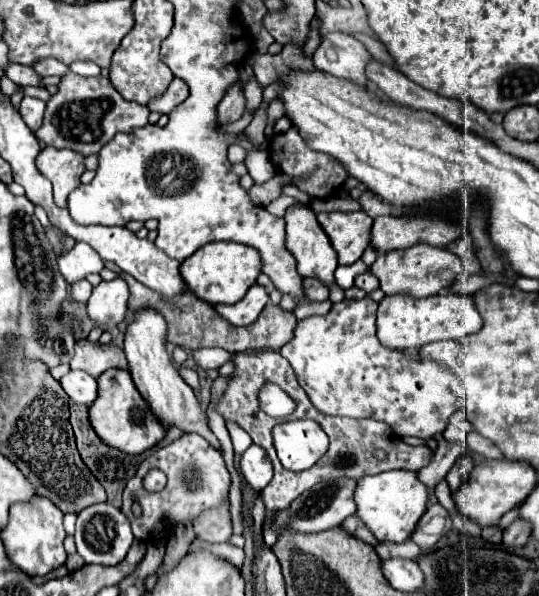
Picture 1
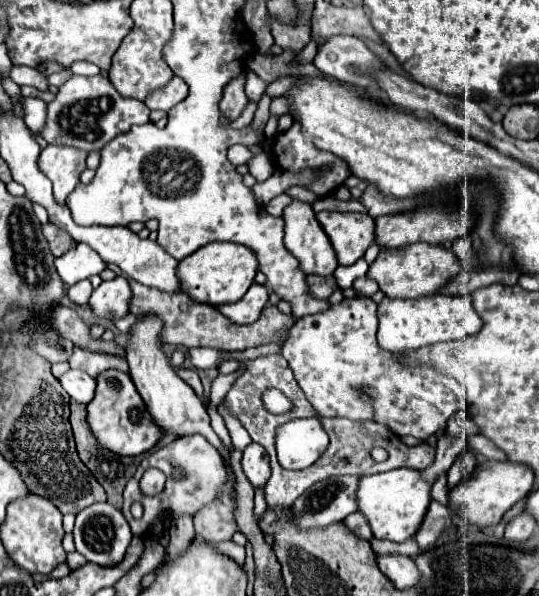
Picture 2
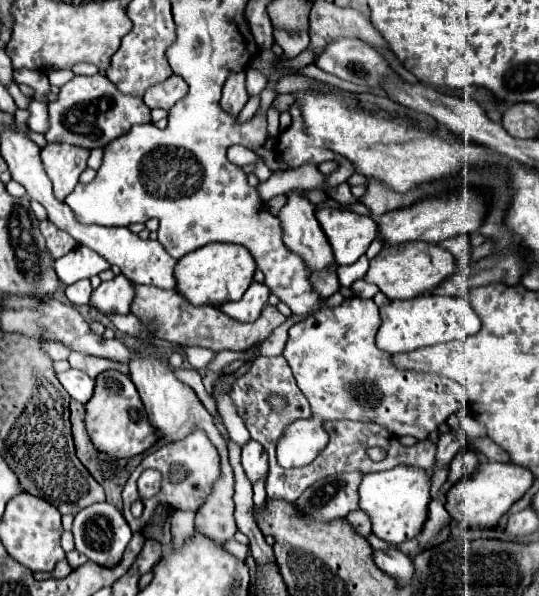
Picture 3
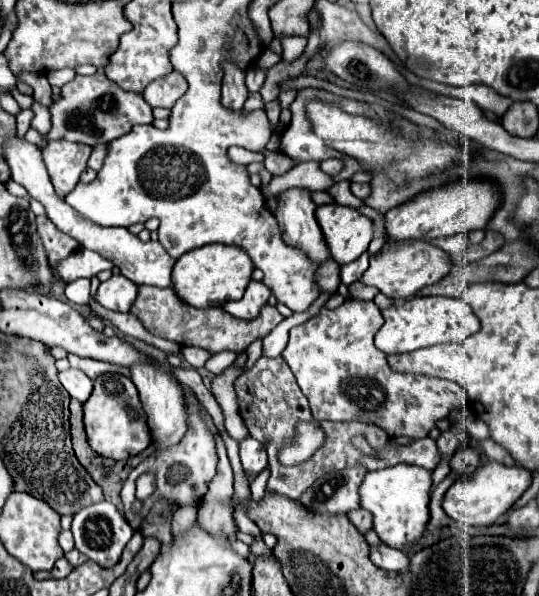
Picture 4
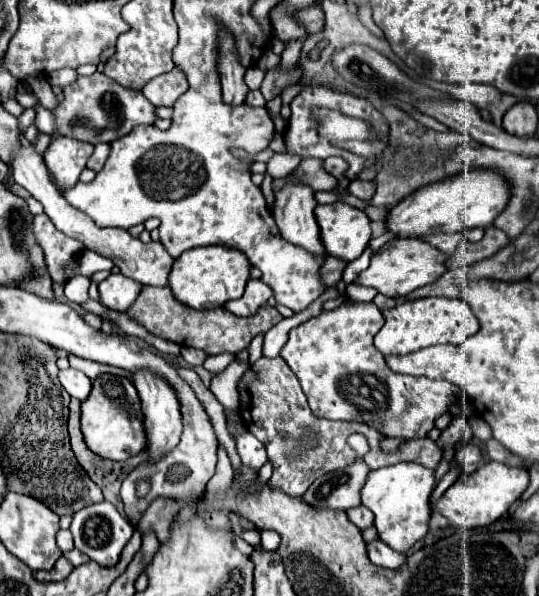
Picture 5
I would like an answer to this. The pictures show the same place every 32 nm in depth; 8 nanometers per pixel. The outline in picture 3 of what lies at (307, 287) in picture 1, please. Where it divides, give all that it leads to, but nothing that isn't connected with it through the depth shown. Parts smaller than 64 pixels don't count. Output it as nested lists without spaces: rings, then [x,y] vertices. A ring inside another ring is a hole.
[[[336,266],[326,268],[326,270],[322,270],[322,272],[314,272],[310,280],[312,280],[312,284],[316,286],[316,292],[318,292],[322,298],[332,296],[332,294],[338,292],[338,288],[340,288],[338,276],[336,276]]]

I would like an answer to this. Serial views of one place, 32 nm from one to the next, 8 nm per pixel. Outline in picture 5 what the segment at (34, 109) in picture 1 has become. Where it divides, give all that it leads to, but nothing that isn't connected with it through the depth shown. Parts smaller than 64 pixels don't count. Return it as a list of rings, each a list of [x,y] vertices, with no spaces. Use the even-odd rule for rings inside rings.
[[[36,106],[36,128],[46,132],[46,134],[54,134],[56,130],[56,120],[54,120],[54,114],[42,106]]]

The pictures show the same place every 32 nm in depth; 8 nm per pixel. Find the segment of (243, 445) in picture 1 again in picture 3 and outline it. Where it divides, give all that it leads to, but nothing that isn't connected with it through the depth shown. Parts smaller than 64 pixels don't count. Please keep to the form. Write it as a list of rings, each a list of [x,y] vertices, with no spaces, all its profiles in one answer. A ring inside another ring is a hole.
[[[230,390],[222,392],[222,394],[216,398],[216,402],[218,402],[218,410],[220,410],[220,416],[222,416],[222,422],[224,422],[226,430],[228,430],[228,436],[230,436],[238,446],[242,446],[244,442],[248,442],[250,434],[248,434],[244,422],[240,420],[240,416],[238,416],[238,412],[236,412],[236,408],[234,408],[234,402],[230,400]]]

